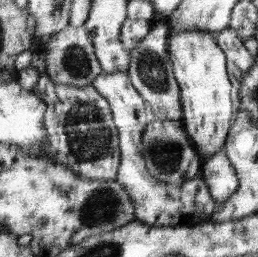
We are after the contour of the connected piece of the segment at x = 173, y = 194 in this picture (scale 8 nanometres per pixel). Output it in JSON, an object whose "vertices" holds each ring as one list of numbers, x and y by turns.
{"vertices":[[103,72,92,85,109,100,110,107,113,109,115,127,121,135,121,166,116,181,123,184,123,188,127,189,127,194,131,196,130,201,134,203,135,219,155,227,198,225,210,219,217,203,213,200,207,184,200,176,181,184,181,186,169,186,157,181,148,172,142,154,142,137,150,113,146,102,131,84,129,73,113,72,113,74,109,74]]}

